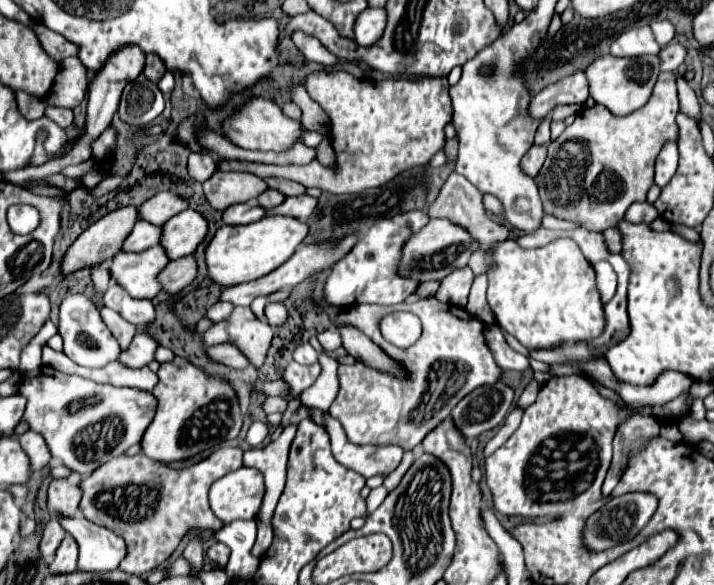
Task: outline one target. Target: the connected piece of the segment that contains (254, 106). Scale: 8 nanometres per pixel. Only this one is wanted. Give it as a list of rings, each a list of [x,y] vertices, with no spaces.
[[[261,97],[247,101],[247,105],[241,107],[231,119],[227,119],[223,127],[225,127],[225,135],[231,143],[239,145],[241,149],[251,149],[251,151],[281,153],[281,151],[291,149],[297,141],[303,141],[303,145],[307,145],[307,147],[317,147],[323,139],[319,133],[307,131],[307,129],[303,129],[303,125],[299,121],[293,121],[287,115],[283,115],[283,111],[277,103],[261,99]]]

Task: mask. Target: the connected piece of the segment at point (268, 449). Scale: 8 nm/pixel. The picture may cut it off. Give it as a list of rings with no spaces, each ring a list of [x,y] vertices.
[[[289,425],[281,431],[281,435],[275,439],[275,441],[269,441],[265,443],[263,447],[253,447],[253,449],[247,449],[245,455],[243,455],[243,465],[245,467],[253,467],[257,471],[261,471],[263,475],[263,483],[265,483],[265,495],[263,495],[263,503],[261,503],[261,509],[257,513],[257,525],[259,525],[259,533],[257,533],[257,541],[253,545],[253,555],[255,557],[261,557],[271,541],[273,541],[273,525],[271,525],[271,517],[273,517],[273,511],[275,511],[275,505],[283,493],[283,485],[285,485],[285,473],[287,473],[287,449],[291,445],[291,437],[295,437],[295,425]]]

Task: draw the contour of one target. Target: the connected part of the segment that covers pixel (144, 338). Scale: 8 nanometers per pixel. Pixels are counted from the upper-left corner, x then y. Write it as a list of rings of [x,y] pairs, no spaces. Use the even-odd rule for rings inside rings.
[[[137,333],[131,341],[131,345],[121,351],[119,355],[119,363],[123,367],[131,367],[131,369],[141,369],[145,365],[149,365],[155,357],[155,349],[157,349],[157,341],[145,333]]]

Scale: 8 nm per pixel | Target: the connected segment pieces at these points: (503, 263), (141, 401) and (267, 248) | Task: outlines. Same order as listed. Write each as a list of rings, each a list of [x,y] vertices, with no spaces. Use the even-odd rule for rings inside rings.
[[[557,239],[541,249],[521,249],[515,241],[503,241],[493,249],[495,265],[489,269],[487,301],[497,317],[497,323],[525,347],[551,347],[565,339],[593,339],[603,331],[603,303],[595,287],[595,271],[583,257],[581,249],[571,239]]]
[[[47,365],[27,373],[19,393],[27,397],[23,419],[33,431],[43,435],[51,457],[79,475],[89,475],[105,461],[123,455],[131,445],[139,443],[157,407],[155,397],[147,391],[101,385]]]
[[[281,215],[263,217],[257,223],[239,225],[239,227],[221,225],[205,249],[207,279],[221,287],[259,279],[271,273],[273,269],[277,269],[279,265],[283,265],[295,253],[297,245],[301,245],[305,235],[307,235],[305,223],[301,223],[299,219],[281,217]]]

